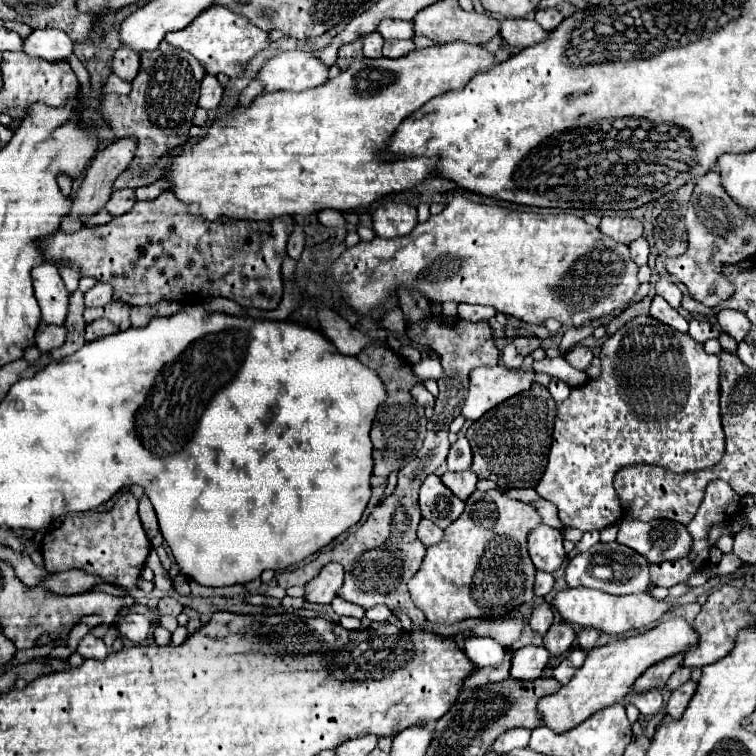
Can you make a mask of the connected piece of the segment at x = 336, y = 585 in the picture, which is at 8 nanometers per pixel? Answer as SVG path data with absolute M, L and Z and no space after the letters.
M337 562L327 564L319 576L315 576L307 586L307 594L305 598L309 602L317 602L317 604L331 604L331 600L337 596L337 590L343 586L343 566Z

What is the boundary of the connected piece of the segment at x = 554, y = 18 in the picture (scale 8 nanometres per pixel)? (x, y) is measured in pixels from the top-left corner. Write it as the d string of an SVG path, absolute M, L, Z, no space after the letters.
M547 8L547 10L537 10L535 12L535 22L545 28L545 30L555 30L563 22L563 14L557 8Z

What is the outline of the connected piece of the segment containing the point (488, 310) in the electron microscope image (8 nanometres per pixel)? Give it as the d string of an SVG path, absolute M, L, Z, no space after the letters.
M459 304L459 318L469 320L469 322L479 322L479 320L489 320L495 316L495 308L491 306L473 306L473 304Z

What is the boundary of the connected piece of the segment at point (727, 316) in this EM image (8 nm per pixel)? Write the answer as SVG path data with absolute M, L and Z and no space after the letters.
M721 310L715 318L721 330L731 338L735 338L737 342L741 342L751 328L751 322L741 312L735 312L735 310Z

